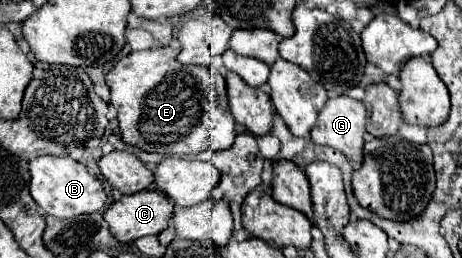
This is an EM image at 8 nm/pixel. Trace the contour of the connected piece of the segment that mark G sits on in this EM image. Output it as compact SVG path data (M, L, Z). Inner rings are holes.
M347 95L327 101L317 127L311 129L311 139L317 145L333 147L341 151L349 161L363 163L363 143L365 143L367 109L361 101Z

